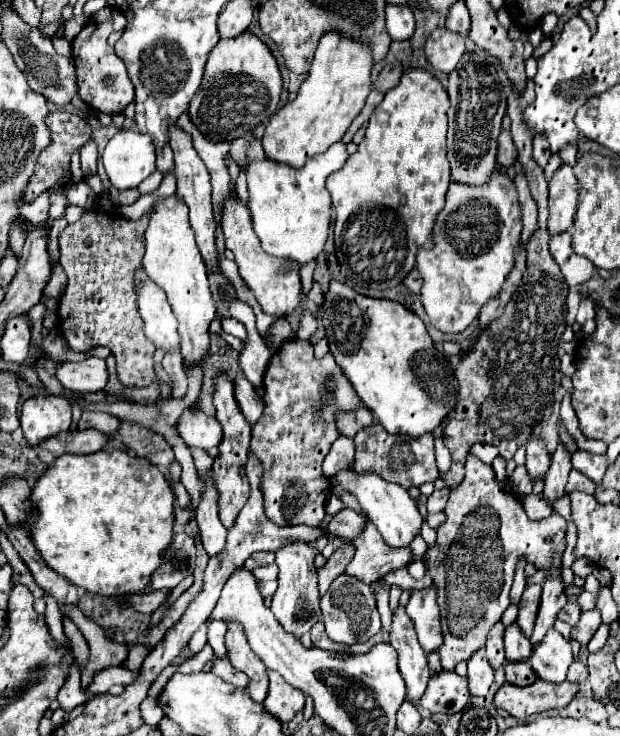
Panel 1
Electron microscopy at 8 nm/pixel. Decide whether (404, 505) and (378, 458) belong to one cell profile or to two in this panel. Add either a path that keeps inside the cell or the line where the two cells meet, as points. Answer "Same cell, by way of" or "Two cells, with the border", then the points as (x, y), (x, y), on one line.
Two cells, with the border (352, 468), (355, 468), (358, 472), (375, 472), (383, 477), (384, 480), (399, 484), (401, 487), (408, 489)

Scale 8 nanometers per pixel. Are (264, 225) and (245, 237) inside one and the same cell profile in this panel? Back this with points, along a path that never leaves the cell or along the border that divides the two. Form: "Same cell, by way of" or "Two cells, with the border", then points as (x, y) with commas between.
Two cells, with the border (247, 206), (252, 219), (252, 228), (255, 230), (256, 236), (259, 237), (264, 252), (273, 257), (295, 260), (300, 266)

